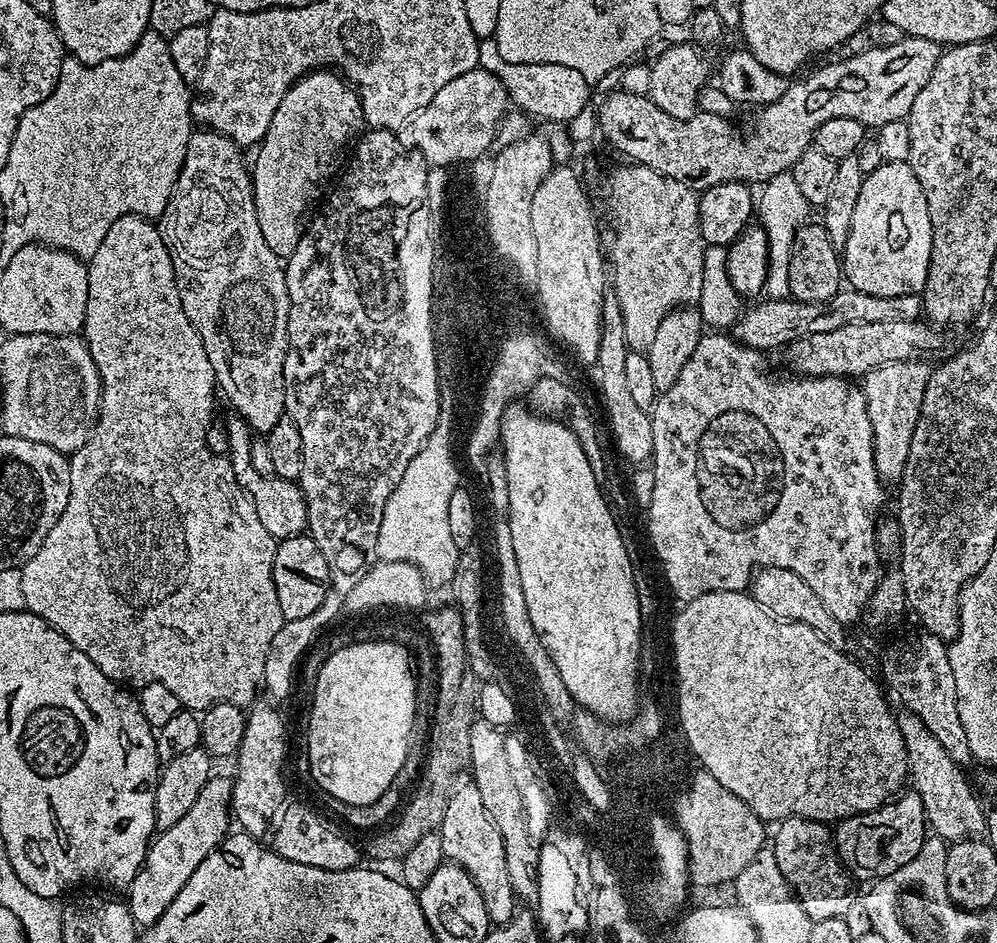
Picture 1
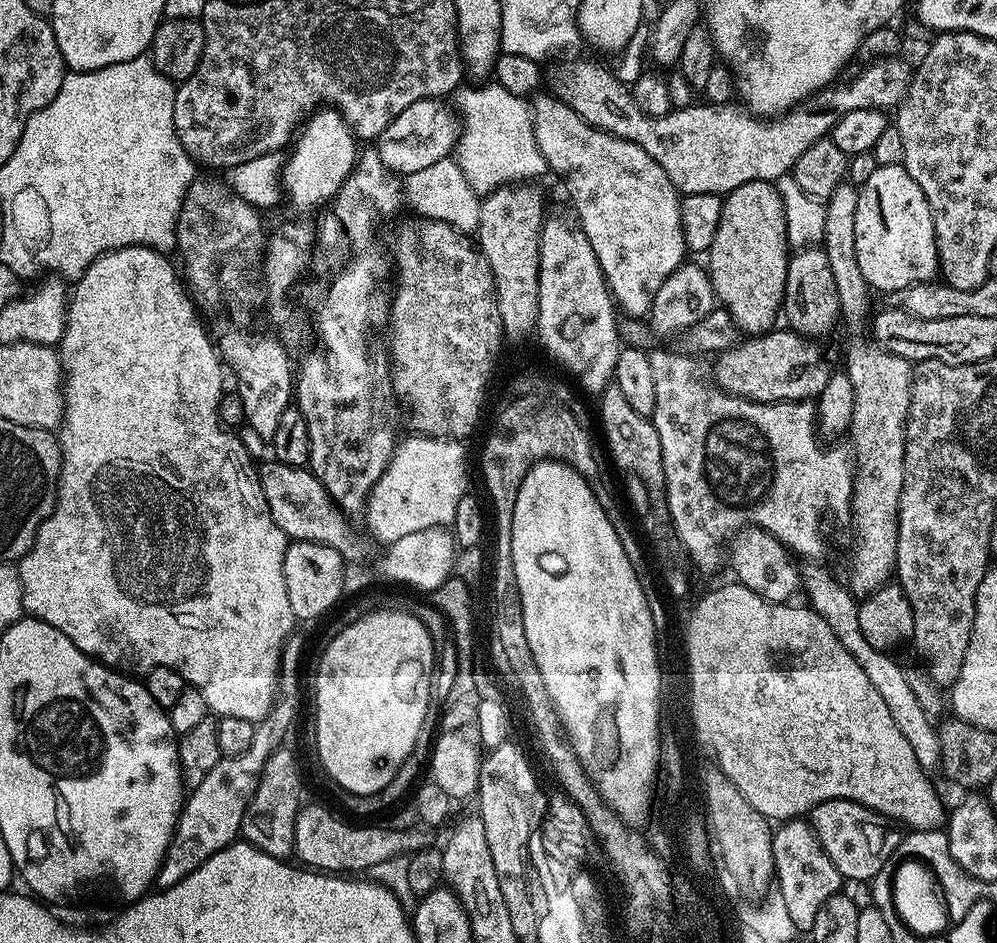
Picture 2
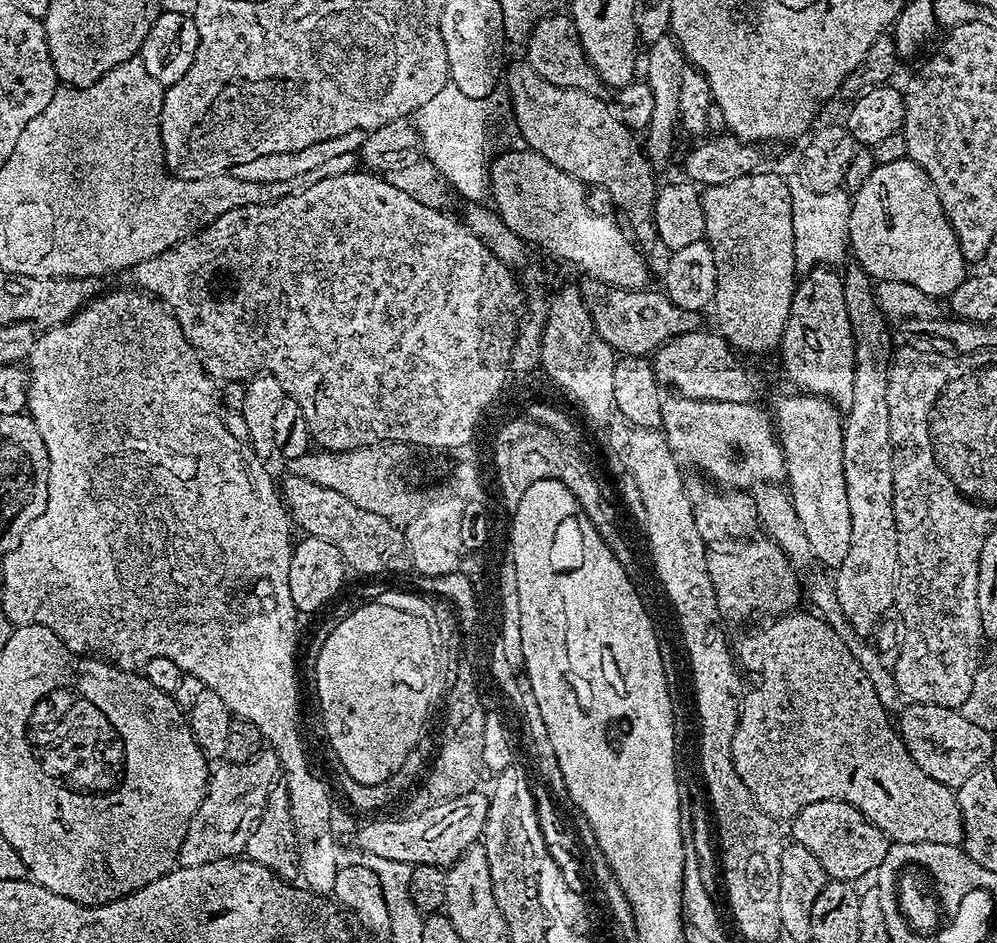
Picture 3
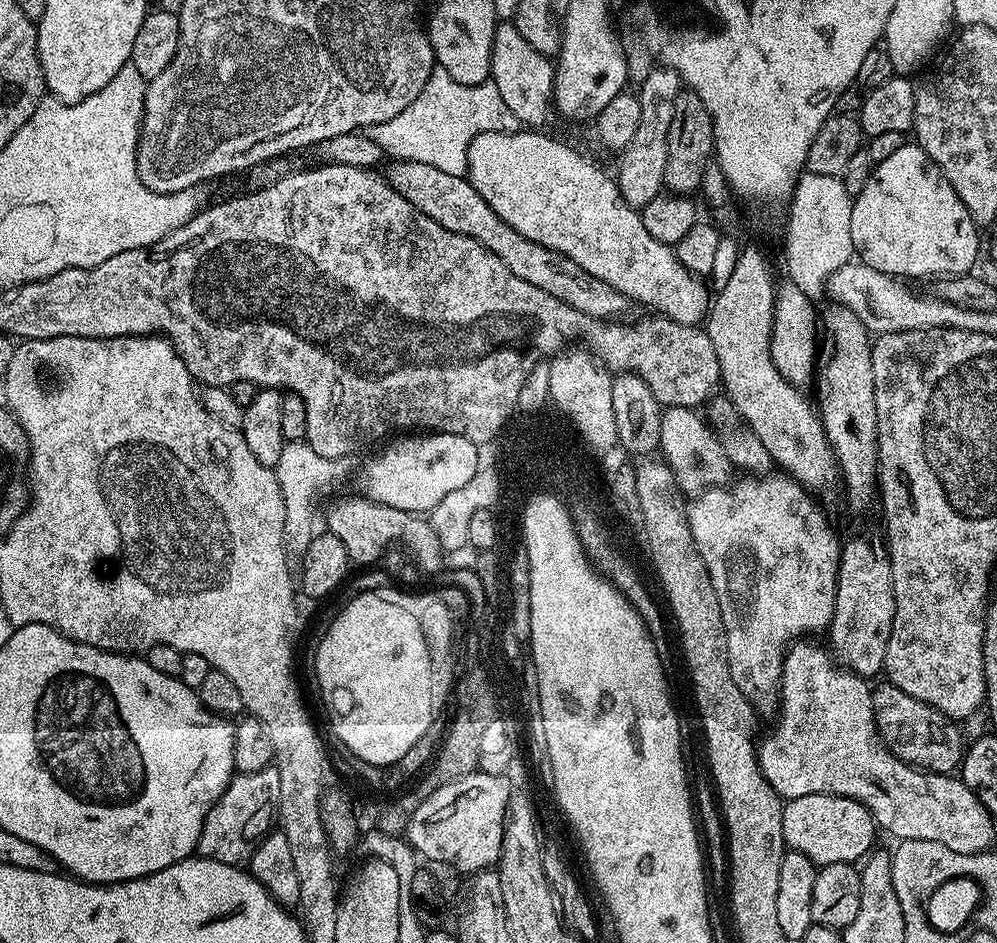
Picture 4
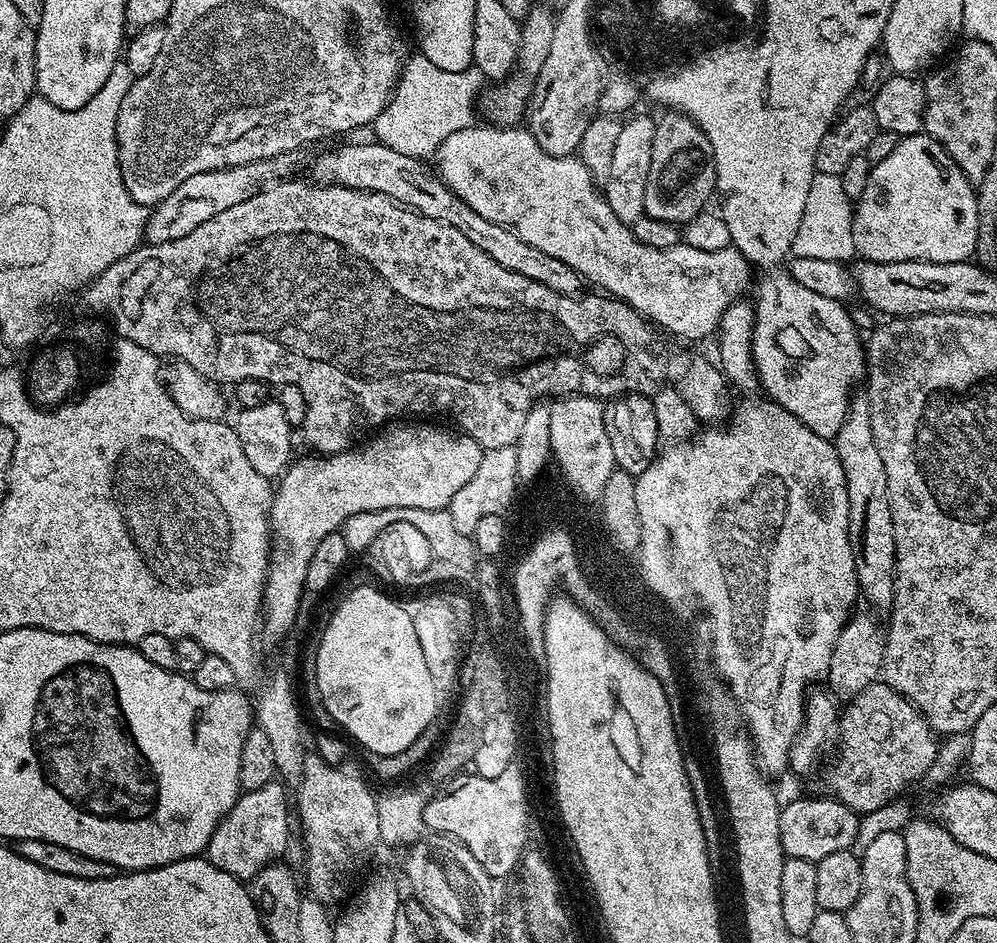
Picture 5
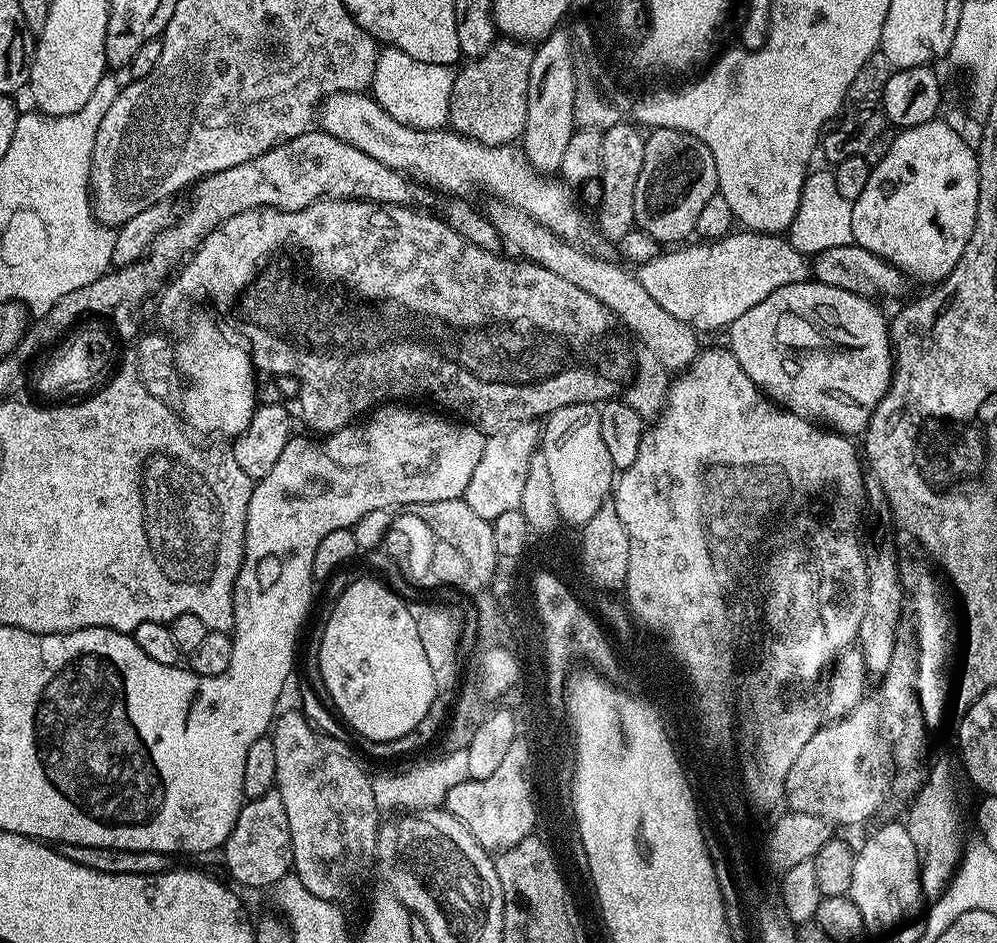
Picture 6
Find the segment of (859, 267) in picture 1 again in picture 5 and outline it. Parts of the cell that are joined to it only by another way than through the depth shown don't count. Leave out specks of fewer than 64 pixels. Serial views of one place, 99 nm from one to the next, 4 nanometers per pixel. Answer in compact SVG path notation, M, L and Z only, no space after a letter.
M917 134L902 136L898 146L882 162L872 165L870 182L862 190L862 198L855 201L852 213L854 246L863 259L874 262L926 262L971 261L978 238L978 206L976 188L948 151L933 136Z

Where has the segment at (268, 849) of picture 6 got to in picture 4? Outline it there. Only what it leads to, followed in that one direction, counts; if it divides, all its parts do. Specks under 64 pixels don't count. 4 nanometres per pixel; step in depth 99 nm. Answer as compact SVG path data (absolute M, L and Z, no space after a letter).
M269 766L254 774L241 772L233 775L216 805L206 814L206 822L202 822L202 834L196 843L196 852L203 859L237 866L251 861L257 844L273 831L274 821L278 816L279 773L276 767Z

